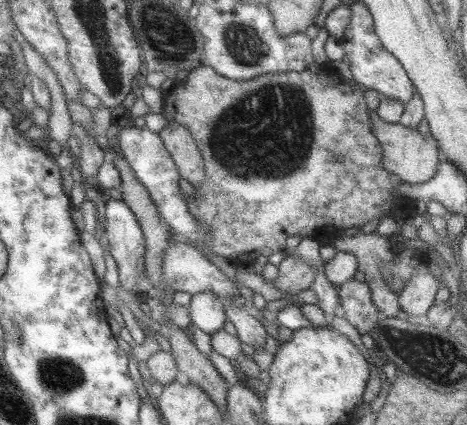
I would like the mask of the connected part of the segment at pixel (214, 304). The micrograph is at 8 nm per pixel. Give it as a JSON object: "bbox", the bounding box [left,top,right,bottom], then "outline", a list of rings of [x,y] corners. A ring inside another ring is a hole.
{"bbox":[188,292,226,335],"outline":[[[211,292],[193,294],[188,307],[190,326],[211,335],[220,330],[226,320],[224,300]]]}

